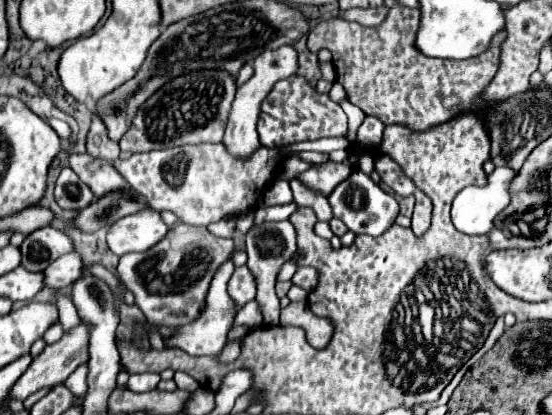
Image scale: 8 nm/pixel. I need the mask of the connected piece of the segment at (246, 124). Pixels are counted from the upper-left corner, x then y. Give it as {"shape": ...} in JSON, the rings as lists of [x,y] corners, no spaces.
{"shape":[[[284,46],[284,48],[276,48],[272,52],[262,52],[254,60],[254,74],[252,74],[250,80],[246,80],[242,86],[238,86],[238,92],[236,92],[236,98],[234,98],[234,104],[232,104],[234,110],[230,112],[230,118],[228,118],[224,144],[226,144],[230,154],[246,158],[260,146],[258,132],[256,132],[256,122],[258,122],[258,116],[260,116],[260,104],[278,80],[296,74],[296,70],[298,70],[298,52],[296,52],[294,46]]]}

